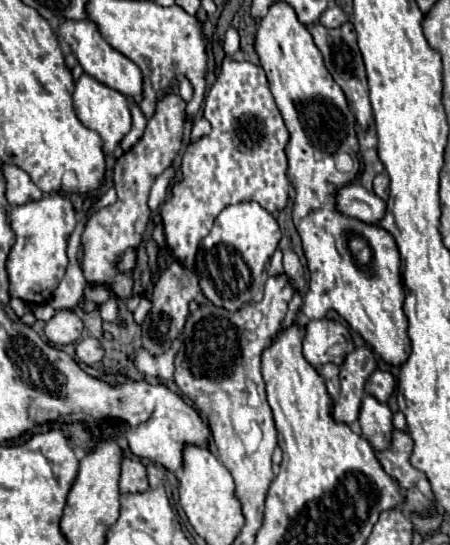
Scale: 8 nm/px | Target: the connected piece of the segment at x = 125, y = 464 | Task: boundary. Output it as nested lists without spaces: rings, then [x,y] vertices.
[[[132,456],[122,460],[122,476],[120,476],[120,492],[144,492],[148,484],[146,466]]]

